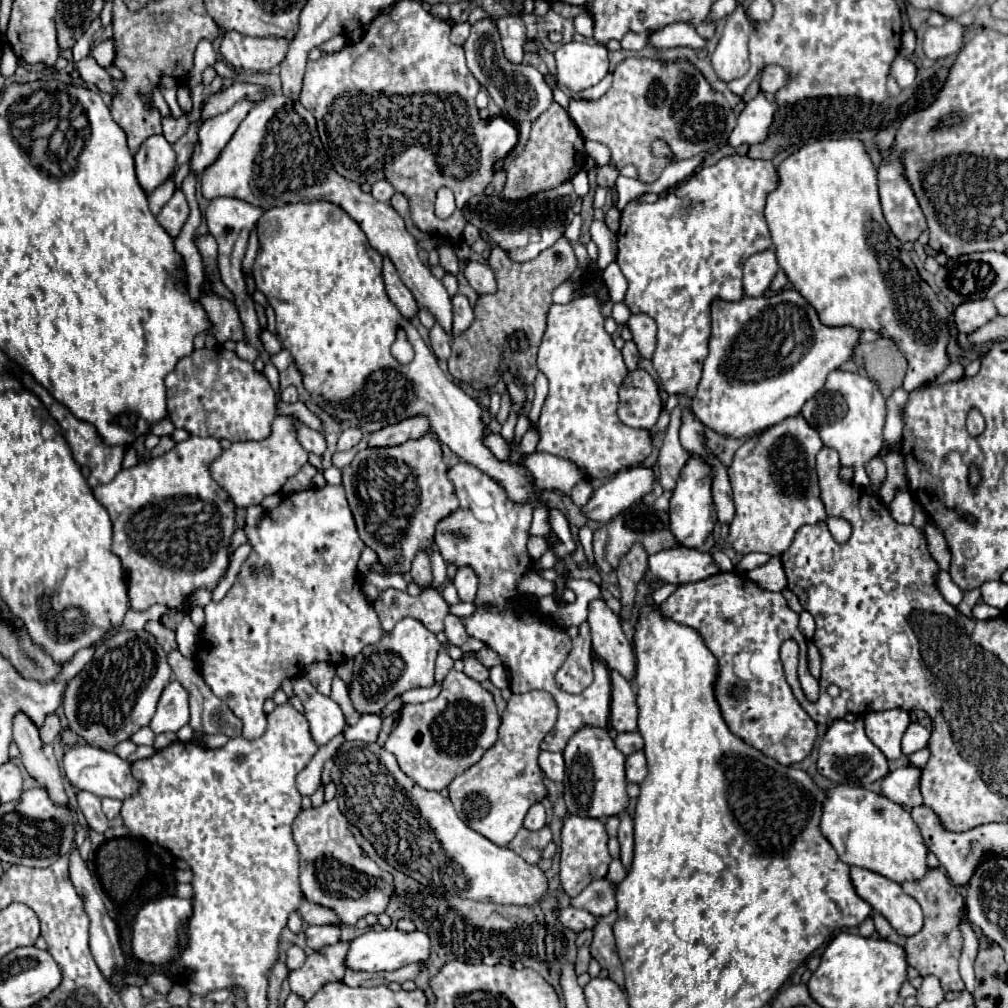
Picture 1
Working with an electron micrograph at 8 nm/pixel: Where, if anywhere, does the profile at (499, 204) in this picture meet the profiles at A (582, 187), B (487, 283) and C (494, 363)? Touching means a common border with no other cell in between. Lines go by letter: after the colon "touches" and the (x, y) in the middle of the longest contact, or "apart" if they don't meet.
A: touches (573, 187)
B: apart
C: touches (527, 260)

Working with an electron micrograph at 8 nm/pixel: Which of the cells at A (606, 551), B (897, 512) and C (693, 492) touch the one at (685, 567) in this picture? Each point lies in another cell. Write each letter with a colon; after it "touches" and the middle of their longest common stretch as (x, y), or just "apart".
A: touches (662, 550)
B: apart
C: touches (687, 547)

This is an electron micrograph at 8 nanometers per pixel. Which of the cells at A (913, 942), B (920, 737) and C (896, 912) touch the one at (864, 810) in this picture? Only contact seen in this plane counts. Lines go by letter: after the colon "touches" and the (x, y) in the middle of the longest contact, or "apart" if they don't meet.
A: touches (917, 878)
B: apart
C: touches (876, 872)

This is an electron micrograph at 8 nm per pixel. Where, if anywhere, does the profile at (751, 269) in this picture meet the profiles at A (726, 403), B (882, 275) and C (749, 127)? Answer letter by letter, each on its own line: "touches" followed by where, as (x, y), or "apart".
A: touches (755, 296)
B: touches (776, 258)
C: apart

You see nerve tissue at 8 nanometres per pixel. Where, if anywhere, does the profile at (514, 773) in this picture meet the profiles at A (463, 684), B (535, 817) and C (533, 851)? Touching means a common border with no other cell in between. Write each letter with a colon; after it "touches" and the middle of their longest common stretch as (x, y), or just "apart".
A: touches (482, 755)
B: touches (527, 810)
C: touches (514, 836)

